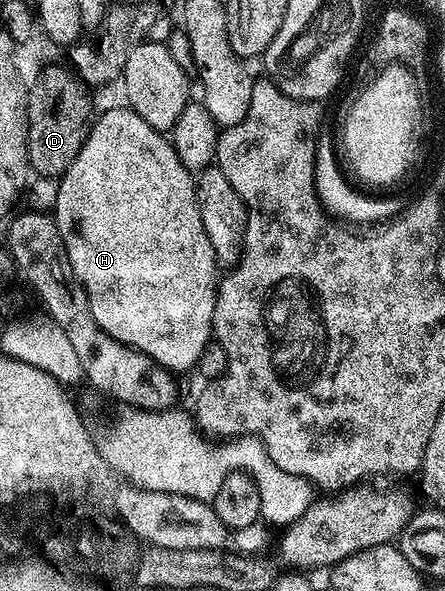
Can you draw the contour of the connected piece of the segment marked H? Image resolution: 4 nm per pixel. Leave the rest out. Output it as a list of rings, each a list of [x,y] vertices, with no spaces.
[[[126,105],[111,107],[103,116],[96,118],[91,124],[91,132],[77,157],[69,165],[69,169],[58,180],[57,201],[53,208],[53,218],[61,233],[61,241],[67,250],[69,261],[73,265],[73,273],[89,297],[89,309],[93,309],[93,321],[101,325],[109,337],[121,341],[125,346],[147,355],[152,362],[171,373],[191,371],[195,362],[201,357],[201,349],[212,342],[213,309],[215,308],[215,292],[217,290],[217,260],[213,253],[213,245],[209,245],[209,237],[205,234],[205,225],[201,221],[201,209],[195,196],[196,176],[181,165],[181,157],[173,149],[170,138],[164,132],[153,129],[137,113]]]

